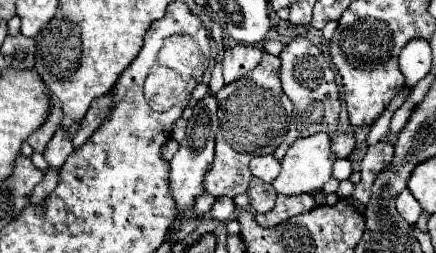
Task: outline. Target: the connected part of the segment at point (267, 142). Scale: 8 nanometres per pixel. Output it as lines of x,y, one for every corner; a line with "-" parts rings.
263,53
261,63
243,79
225,85
219,93
219,121
221,129
217,131
217,145
215,145
215,161
213,167
205,175
205,193
211,197
235,197
247,191
251,173
249,173
249,159
255,155
273,153
273,141
277,145
283,141
293,105
285,97
279,81
279,57

